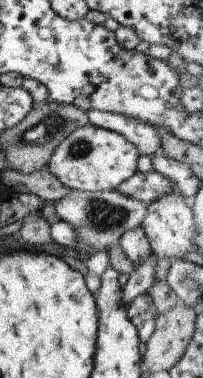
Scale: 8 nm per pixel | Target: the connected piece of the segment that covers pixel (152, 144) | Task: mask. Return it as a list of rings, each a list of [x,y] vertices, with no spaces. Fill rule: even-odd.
[[[90,110],[85,114],[87,121],[92,125],[119,133],[127,139],[134,145],[140,156],[153,155],[161,151],[160,140],[158,140],[154,126],[134,121],[122,114],[99,112],[98,110]]]

